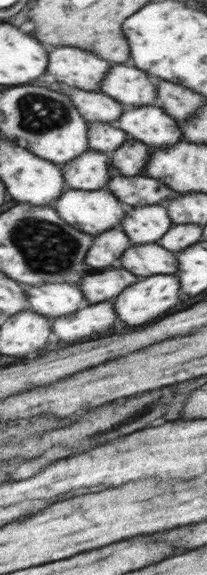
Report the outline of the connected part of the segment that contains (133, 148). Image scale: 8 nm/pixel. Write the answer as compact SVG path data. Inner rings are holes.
M129 138L117 150L111 152L114 172L123 176L144 174L152 152L156 148Z

